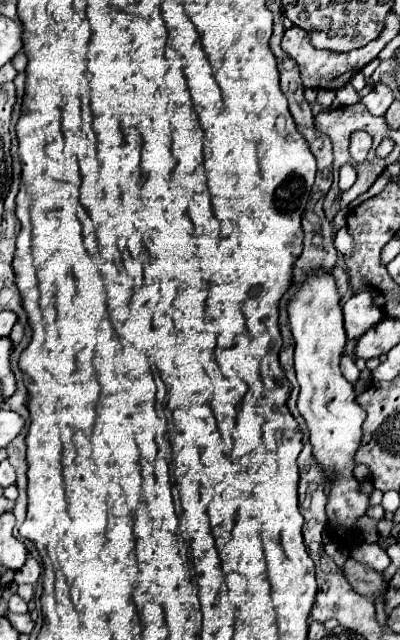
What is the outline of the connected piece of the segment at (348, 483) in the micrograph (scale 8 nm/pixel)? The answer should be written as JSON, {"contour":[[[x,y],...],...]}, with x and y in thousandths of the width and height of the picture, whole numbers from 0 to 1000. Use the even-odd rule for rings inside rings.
{"contour":[[[780,420],[750,452],[720,470],[720,505],[735,527],[740,592],[750,598],[745,642],[765,655],[785,714],[805,727],[815,745],[840,742],[820,755],[820,817],[850,836],[890,836],[890,811],[925,792],[920,773],[895,767],[885,745],[885,708],[900,695],[910,639],[885,627],[885,605],[850,583],[850,558],[865,539],[860,498],[850,480],[850,458],[830,423]]]}

